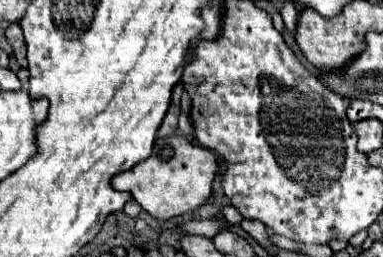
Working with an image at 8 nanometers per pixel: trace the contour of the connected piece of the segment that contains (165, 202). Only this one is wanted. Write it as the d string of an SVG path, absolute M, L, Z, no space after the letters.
M180 134L158 138L154 142L152 156L138 162L134 168L120 172L112 178L112 188L120 192L130 192L132 198L146 210L150 216L160 220L170 220L174 216L182 216L200 208L212 192L212 182L216 174L216 156L186 140Z

